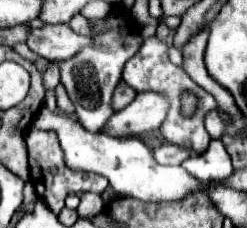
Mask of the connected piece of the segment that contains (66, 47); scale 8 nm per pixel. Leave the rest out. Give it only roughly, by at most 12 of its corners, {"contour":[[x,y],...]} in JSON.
{"contour":[[68,24],[32,30],[28,48],[66,60],[90,46]]}

